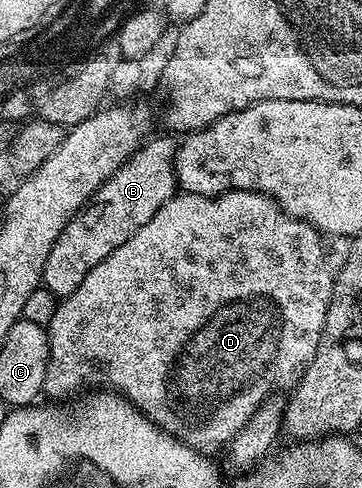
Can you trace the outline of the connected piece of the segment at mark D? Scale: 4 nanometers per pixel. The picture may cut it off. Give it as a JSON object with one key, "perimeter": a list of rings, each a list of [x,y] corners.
{"perimeter":[[[230,190],[228,194],[218,194],[216,198],[208,198],[207,196],[199,196],[198,194],[187,194],[178,192],[173,195],[171,200],[167,200],[167,204],[163,204],[163,208],[159,208],[159,212],[155,212],[155,216],[151,216],[151,220],[147,220],[147,224],[143,224],[143,228],[139,228],[139,232],[135,232],[135,236],[131,236],[131,240],[127,240],[127,244],[119,244],[119,248],[115,248],[115,252],[111,252],[111,256],[107,256],[99,264],[95,264],[95,268],[91,268],[91,272],[87,272],[87,276],[83,276],[83,284],[79,284],[79,288],[75,288],[75,292],[71,292],[67,297],[60,299],[53,307],[53,315],[47,327],[49,331],[49,363],[47,364],[47,380],[45,381],[44,393],[50,394],[53,400],[69,400],[72,394],[77,394],[80,390],[84,392],[93,392],[98,388],[104,388],[109,392],[124,394],[134,406],[147,415],[155,423],[166,430],[169,434],[173,434],[180,442],[185,442],[188,446],[202,452],[214,452],[232,442],[233,437],[249,423],[251,418],[255,416],[255,412],[262,404],[268,402],[274,397],[277,390],[288,391],[290,388],[296,387],[301,381],[301,376],[305,372],[306,366],[312,362],[313,357],[317,354],[317,349],[321,343],[321,334],[325,331],[325,321],[327,320],[327,308],[329,301],[333,295],[333,279],[334,271],[329,271],[329,262],[325,259],[325,246],[322,235],[309,222],[305,222],[301,218],[293,218],[281,205],[274,202],[268,194],[257,194],[254,190]]]}

